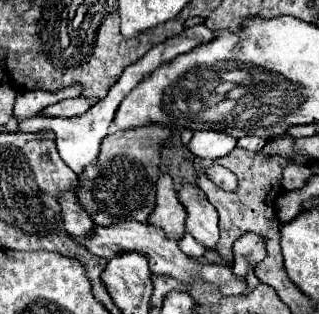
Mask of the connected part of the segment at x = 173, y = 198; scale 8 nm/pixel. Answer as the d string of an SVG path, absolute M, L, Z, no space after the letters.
M161 174L157 180L157 206L147 222L163 228L169 238L183 238L185 218L187 214L177 198L173 178L169 174Z

